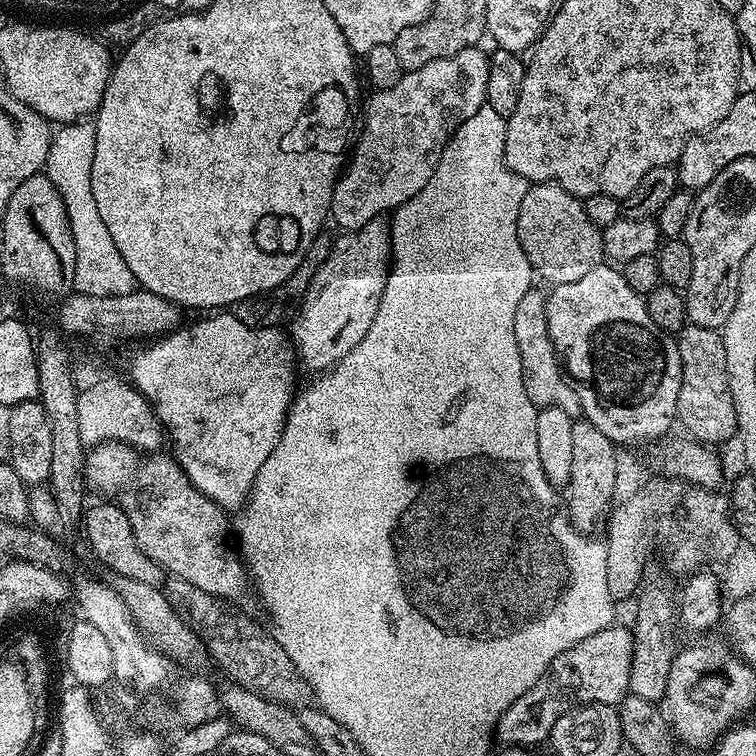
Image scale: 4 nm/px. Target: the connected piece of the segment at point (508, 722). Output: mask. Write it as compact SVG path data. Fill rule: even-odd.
M627 627L603 628L598 634L590 634L590 638L582 638L570 650L558 654L550 662L550 666L502 714L502 718L494 729L494 736L504 746L531 746L549 739L554 722L566 714L570 706L578 704L611 704L619 705L627 696L630 682L630 662L632 661L632 633Z

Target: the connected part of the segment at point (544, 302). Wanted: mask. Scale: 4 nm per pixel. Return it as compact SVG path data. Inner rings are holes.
M533 286L526 294L522 294L518 310L514 310L514 342L516 352L522 354L525 393L530 394L530 402L534 402L537 409L557 408L566 410L566 414L574 418L579 417L578 394L562 367L560 357L556 355L556 347L548 333L548 298L545 289Z

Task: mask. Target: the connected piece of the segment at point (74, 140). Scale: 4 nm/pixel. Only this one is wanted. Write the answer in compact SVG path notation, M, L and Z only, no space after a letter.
M81 118L61 123L53 131L43 171L60 191L72 225L72 237L76 247L75 291L88 292L91 296L114 296L122 292L135 292L138 285L134 274L130 274L130 266L126 266L122 254L118 254L118 246L114 246L114 238L110 238L110 230L106 230L106 222L102 222L98 214L98 205L94 203L94 190L90 190L95 141L96 125L91 119Z

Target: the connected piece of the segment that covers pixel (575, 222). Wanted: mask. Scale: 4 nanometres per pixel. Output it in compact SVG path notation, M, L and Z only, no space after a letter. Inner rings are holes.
M532 184L522 198L522 210L518 210L518 242L522 242L522 250L532 263L532 271L537 277L549 280L549 285L555 286L566 282L578 282L590 274L590 270L601 267L604 255L604 237L601 229L590 222L584 209L583 199L572 196L562 186L557 184Z

